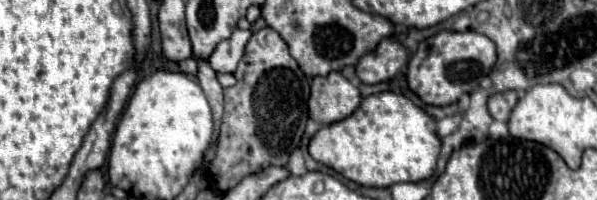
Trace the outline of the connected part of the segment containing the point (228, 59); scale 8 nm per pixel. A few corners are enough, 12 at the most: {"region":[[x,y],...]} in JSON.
{"region":[[235,29],[221,41],[209,65],[217,73],[233,73],[243,57],[251,29]]}

